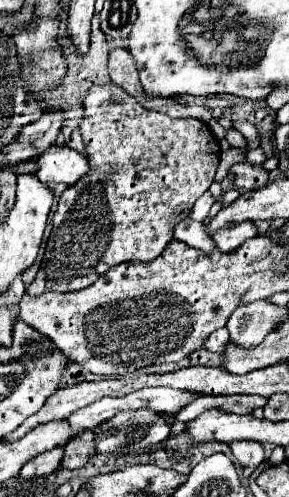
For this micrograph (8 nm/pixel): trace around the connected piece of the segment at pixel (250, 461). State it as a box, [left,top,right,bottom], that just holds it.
[229,441,265,468]

